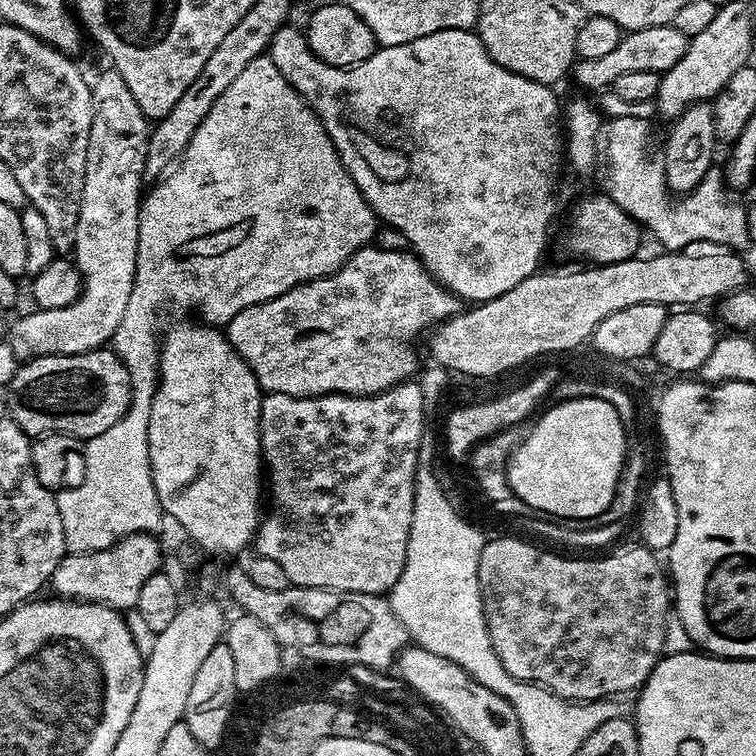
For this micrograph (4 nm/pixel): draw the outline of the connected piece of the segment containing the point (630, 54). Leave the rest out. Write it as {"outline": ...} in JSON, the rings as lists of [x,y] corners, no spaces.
{"outline":[[[672,24],[646,26],[646,30],[624,32],[618,46],[614,46],[614,50],[608,51],[603,58],[577,59],[570,76],[571,79],[576,79],[578,87],[585,88],[588,92],[600,92],[603,88],[604,91],[611,89],[618,74],[634,74],[638,70],[663,74],[670,70],[670,66],[674,66],[674,62],[678,62],[678,58],[682,58],[682,54],[686,54],[689,39]]]}

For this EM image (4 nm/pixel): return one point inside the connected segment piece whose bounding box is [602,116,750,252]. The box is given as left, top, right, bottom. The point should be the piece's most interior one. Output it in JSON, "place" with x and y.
{"place":[636,183]}

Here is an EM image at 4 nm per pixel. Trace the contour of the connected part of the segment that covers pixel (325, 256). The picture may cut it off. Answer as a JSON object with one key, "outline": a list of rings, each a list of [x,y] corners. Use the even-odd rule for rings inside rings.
{"outline":[[[267,55],[254,58],[254,62],[250,62],[250,66],[246,66],[246,70],[242,70],[242,74],[238,74],[238,78],[234,78],[234,82],[230,82],[230,86],[226,86],[222,98],[218,98],[218,102],[214,102],[214,106],[210,106],[210,114],[206,114],[206,118],[202,118],[202,126],[198,126],[198,130],[194,130],[194,138],[190,138],[183,156],[178,161],[178,166],[173,167],[159,183],[149,188],[152,189],[149,192],[147,189],[140,205],[138,258],[136,259],[134,290],[130,290],[130,303],[126,305],[126,314],[122,314],[122,322],[118,322],[118,330],[114,330],[110,341],[112,351],[124,363],[130,374],[132,397],[124,417],[118,422],[114,422],[114,426],[110,426],[110,430],[102,430],[102,434],[90,438],[83,445],[84,481],[77,488],[69,487],[67,490],[55,493],[58,514],[62,514],[64,542],[69,553],[97,552],[98,550],[106,550],[111,544],[116,544],[123,536],[159,533],[162,509],[152,481],[152,467],[148,457],[148,431],[150,430],[150,414],[154,410],[156,385],[160,378],[158,332],[156,336],[156,323],[159,322],[160,315],[168,307],[193,308],[200,315],[197,317],[203,323],[213,326],[227,325],[228,321],[234,318],[234,314],[238,314],[250,306],[278,298],[290,291],[291,288],[305,284],[308,280],[317,280],[330,275],[331,272],[337,272],[357,250],[373,243],[372,235],[376,232],[376,224],[378,225],[376,213],[368,205],[364,195],[357,190],[348,171],[342,166],[336,153],[336,147],[332,145],[330,138],[324,133],[324,127],[321,126],[319,118],[312,113],[304,99],[293,90],[290,82],[286,82],[286,78],[282,78],[278,66],[274,66],[274,62],[269,60]]]}

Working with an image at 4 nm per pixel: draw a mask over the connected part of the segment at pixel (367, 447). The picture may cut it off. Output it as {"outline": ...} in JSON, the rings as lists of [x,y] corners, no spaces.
{"outline":[[[405,382],[388,388],[384,392],[380,392],[377,396],[322,396],[319,398],[309,398],[307,396],[287,396],[286,394],[278,394],[277,392],[269,392],[263,397],[260,405],[260,440],[268,440],[268,455],[262,458],[265,465],[270,466],[270,472],[276,476],[276,484],[280,484],[280,488],[276,488],[276,498],[270,502],[272,513],[265,515],[261,519],[259,529],[254,537],[254,552],[257,556],[265,556],[271,558],[274,562],[278,562],[278,566],[282,566],[282,570],[286,570],[286,578],[289,585],[297,588],[325,588],[326,590],[334,590],[335,592],[358,592],[358,593],[374,593],[383,595],[391,593],[393,586],[398,582],[398,578],[404,569],[406,562],[406,550],[408,549],[408,539],[410,538],[410,526],[414,518],[414,502],[416,501],[416,463],[420,460],[420,443],[426,435],[424,428],[424,411],[426,405],[424,402],[424,392],[420,389],[419,383]]]}

